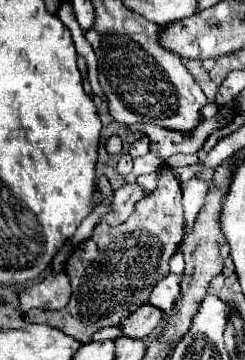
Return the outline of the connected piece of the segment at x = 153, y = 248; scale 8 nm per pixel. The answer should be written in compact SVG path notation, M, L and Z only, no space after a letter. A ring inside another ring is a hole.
M165 165L159 173L157 189L149 199L135 205L133 215L119 227L97 225L93 235L73 247L65 261L65 273L71 281L73 295L67 307L59 311L27 311L31 323L49 323L51 327L71 335L81 343L89 343L91 335L103 327L119 325L137 307L145 305L155 283L169 275L169 259L177 253L185 235L181 185Z

